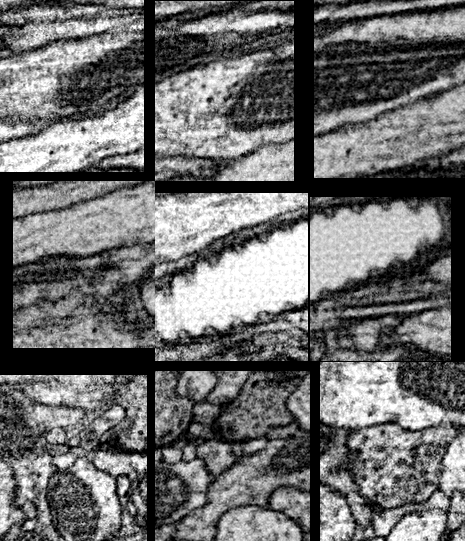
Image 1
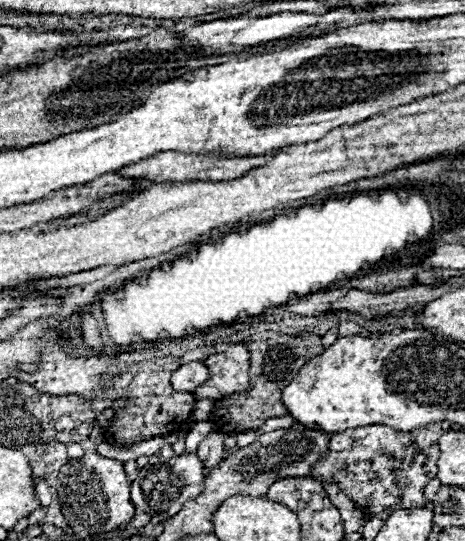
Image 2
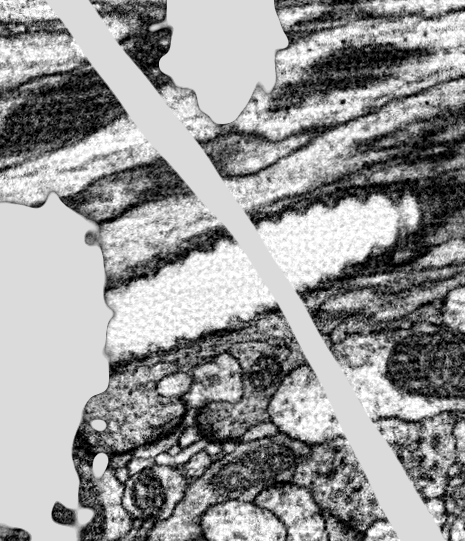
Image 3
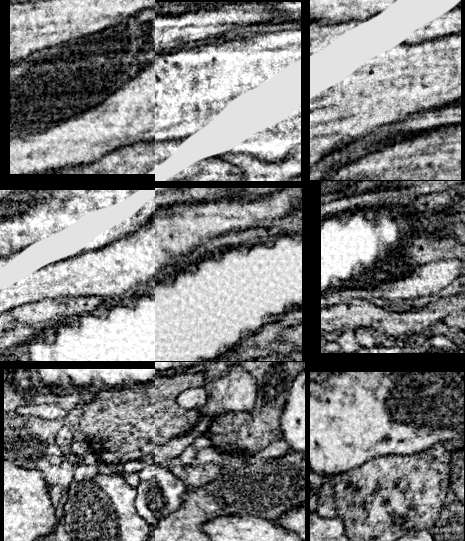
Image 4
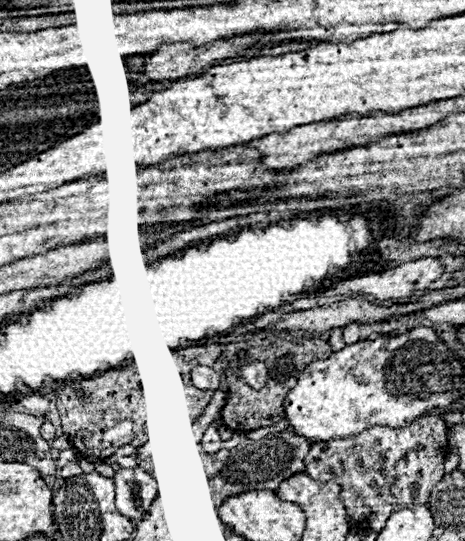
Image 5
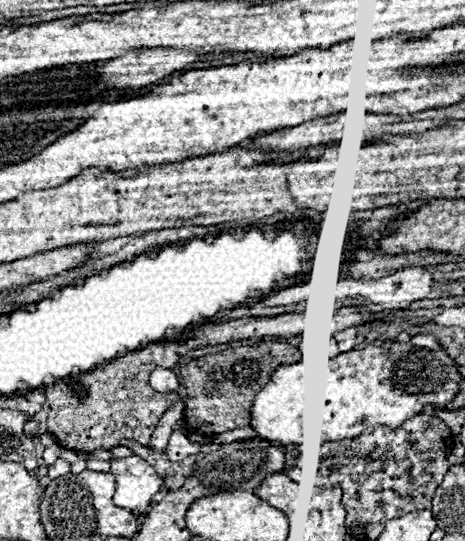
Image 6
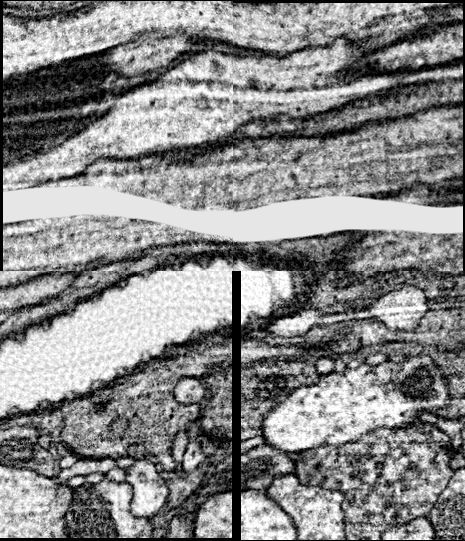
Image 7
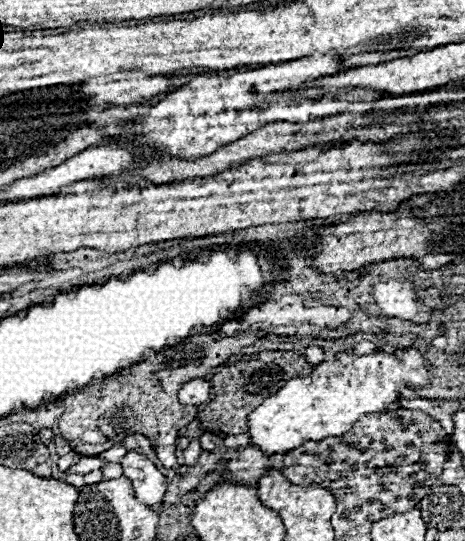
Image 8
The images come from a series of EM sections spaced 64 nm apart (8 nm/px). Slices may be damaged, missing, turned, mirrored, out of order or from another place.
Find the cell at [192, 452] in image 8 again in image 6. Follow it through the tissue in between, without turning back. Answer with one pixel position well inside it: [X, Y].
[181, 446]

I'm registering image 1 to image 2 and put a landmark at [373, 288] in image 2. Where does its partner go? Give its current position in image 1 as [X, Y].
[359, 304]

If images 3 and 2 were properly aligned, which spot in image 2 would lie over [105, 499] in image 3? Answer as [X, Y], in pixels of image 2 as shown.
[112, 494]

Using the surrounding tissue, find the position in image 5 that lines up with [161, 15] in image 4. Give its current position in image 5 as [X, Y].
[189, 34]

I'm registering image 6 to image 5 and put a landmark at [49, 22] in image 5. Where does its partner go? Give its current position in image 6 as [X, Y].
[45, 12]

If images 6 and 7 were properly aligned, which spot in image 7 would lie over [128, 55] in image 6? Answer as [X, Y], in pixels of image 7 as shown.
[152, 29]

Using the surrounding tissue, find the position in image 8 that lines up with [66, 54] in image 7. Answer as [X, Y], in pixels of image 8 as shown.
[63, 71]

